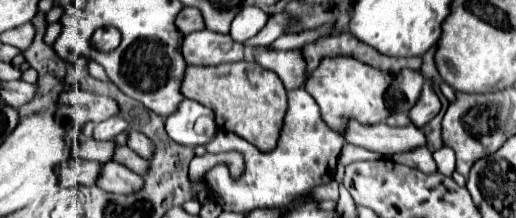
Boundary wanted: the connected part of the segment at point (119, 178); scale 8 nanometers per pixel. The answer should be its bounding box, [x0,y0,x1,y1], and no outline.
[98,162,144,194]

